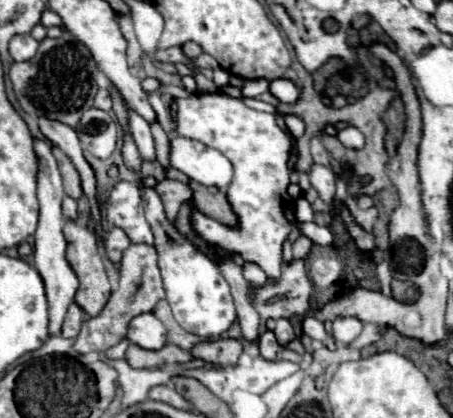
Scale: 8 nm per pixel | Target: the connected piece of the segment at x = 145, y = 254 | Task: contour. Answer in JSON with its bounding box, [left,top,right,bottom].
[73,244,165,354]

